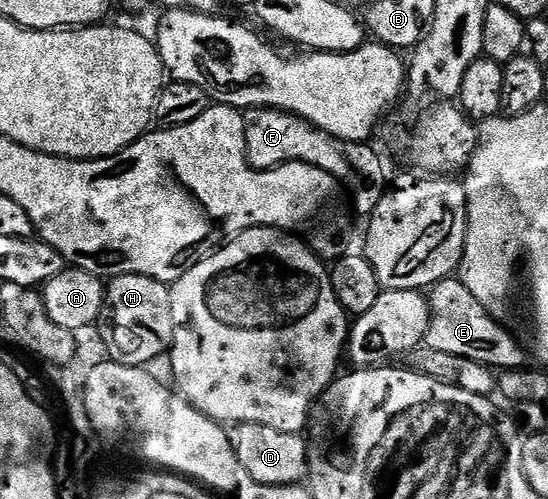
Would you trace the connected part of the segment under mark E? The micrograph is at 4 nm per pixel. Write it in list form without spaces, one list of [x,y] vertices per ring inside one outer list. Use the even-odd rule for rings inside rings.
[[[458,277],[442,278],[429,290],[431,319],[425,339],[428,350],[450,352],[452,356],[465,356],[465,360],[477,360],[477,364],[490,366],[496,372],[517,370],[528,365],[523,346],[503,327],[504,323],[491,314],[469,292],[469,288]]]

